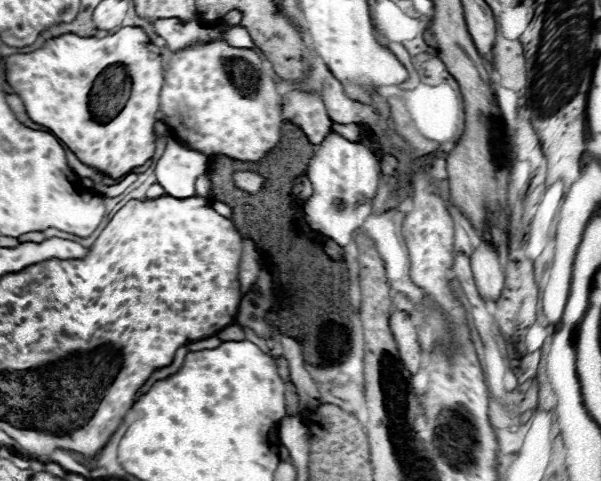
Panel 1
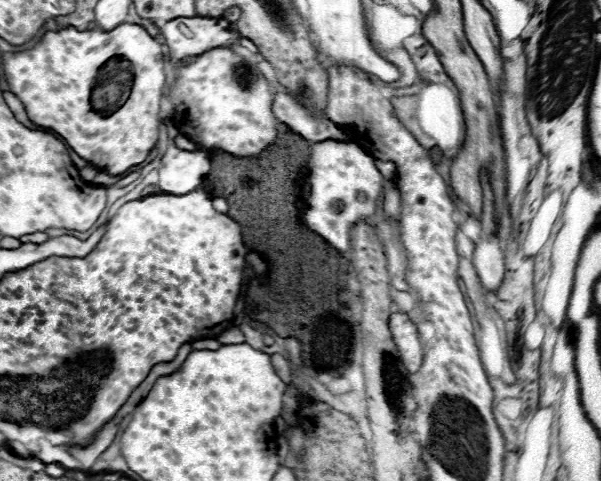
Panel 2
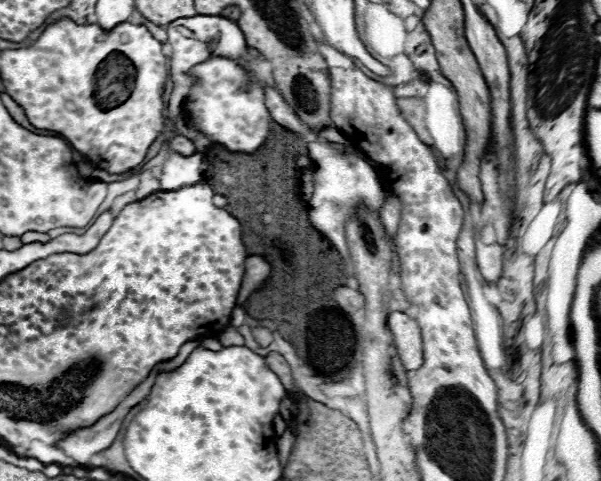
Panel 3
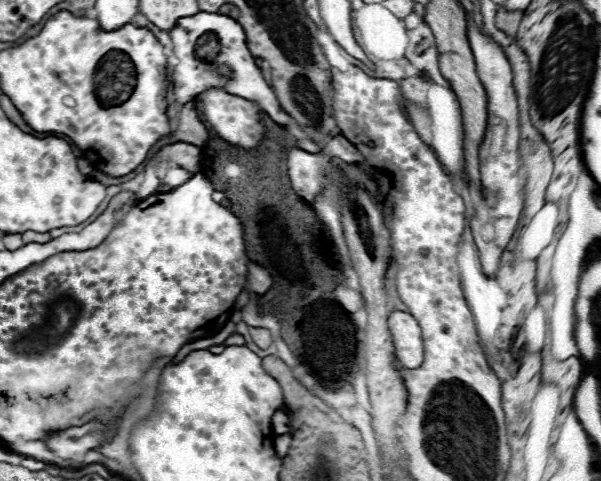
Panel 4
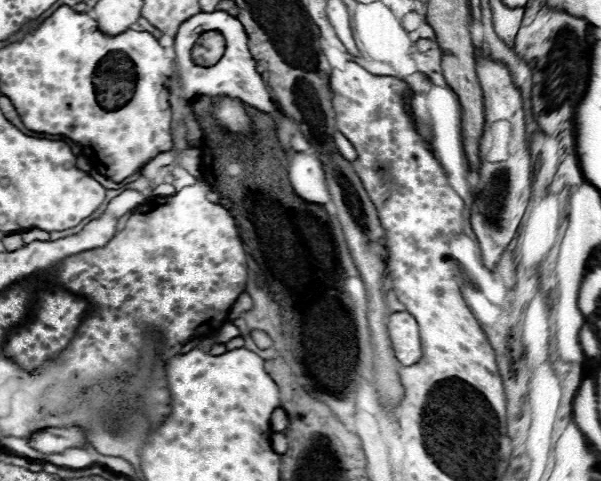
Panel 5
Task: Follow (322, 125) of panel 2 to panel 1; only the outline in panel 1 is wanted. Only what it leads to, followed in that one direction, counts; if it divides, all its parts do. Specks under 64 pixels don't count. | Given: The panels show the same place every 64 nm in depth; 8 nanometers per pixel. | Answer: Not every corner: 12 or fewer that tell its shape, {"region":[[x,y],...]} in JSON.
{"region":[[318,94],[282,96],[282,118],[312,144],[334,132]]}

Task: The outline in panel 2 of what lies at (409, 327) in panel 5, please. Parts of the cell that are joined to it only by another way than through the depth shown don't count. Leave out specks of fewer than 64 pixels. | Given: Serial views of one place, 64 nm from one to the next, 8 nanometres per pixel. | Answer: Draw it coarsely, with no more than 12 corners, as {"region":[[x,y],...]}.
{"region":[[394,312],[390,330],[406,370],[422,364],[422,342],[408,314]]}

